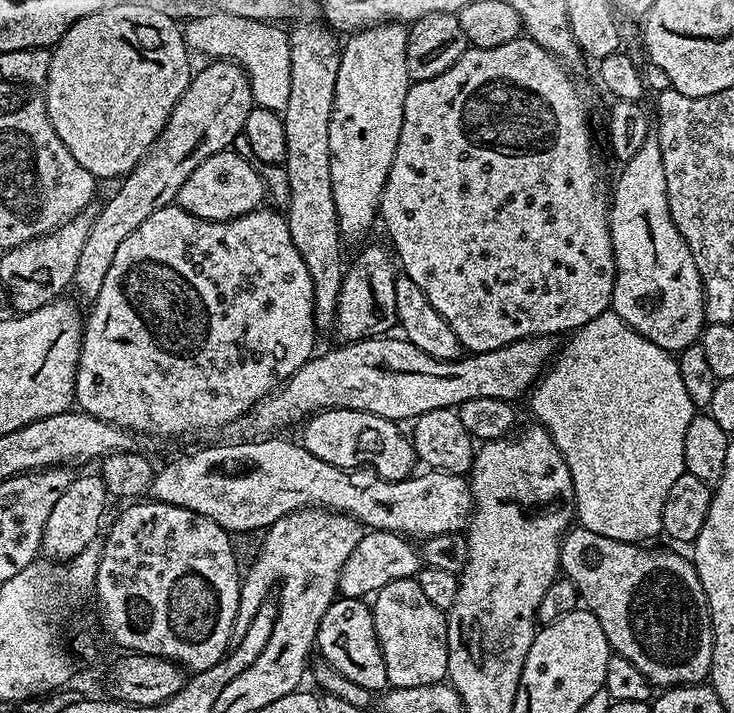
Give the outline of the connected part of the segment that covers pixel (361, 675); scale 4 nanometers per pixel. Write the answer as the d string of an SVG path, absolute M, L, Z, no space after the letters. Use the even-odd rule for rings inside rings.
M337 598L333 600L330 607L326 610L326 614L322 614L322 622L318 626L318 634L316 635L316 648L321 652L322 660L329 666L333 667L338 673L344 675L352 682L356 682L359 686L364 686L366 690L373 694L380 694L389 687L388 679L386 678L386 662L382 662L382 650L378 646L378 638L374 634L374 618L372 617L372 609L363 599L360 598Z

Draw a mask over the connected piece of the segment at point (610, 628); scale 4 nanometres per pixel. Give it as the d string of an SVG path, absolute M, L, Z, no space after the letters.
M573 526L560 543L560 572L574 582L580 604L598 618L613 653L634 662L653 686L667 690L705 683L712 674L712 619L702 582L687 555L648 547L652 546L602 538L594 530Z

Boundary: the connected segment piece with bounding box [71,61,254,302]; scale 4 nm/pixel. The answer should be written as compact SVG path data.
M211 61L207 64L193 75L148 155L119 183L120 188L101 206L100 213L97 211L93 215L90 234L82 245L78 270L74 270L71 282L74 292L76 288L75 295L81 301L91 302L98 298L98 290L102 290L102 282L106 282L106 270L110 270L110 262L114 262L118 246L126 242L129 234L138 230L138 226L142 226L154 210L169 207L190 174L206 158L227 151L243 133L246 118L254 107L248 76L232 61Z

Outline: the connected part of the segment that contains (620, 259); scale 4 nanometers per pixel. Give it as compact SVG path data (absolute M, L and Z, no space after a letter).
M655 134L645 135L638 154L623 161L621 168L624 169L616 180L616 189L613 187L610 192L608 209L610 242L616 267L611 311L616 312L618 318L626 322L626 326L642 334L642 338L654 342L654 346L662 346L662 350L678 354L686 346L697 343L700 333L706 327L704 287L698 274L698 266L694 266L694 254L690 254L690 246L686 246L670 214L670 202L666 194L666 170L662 166L659 138Z

